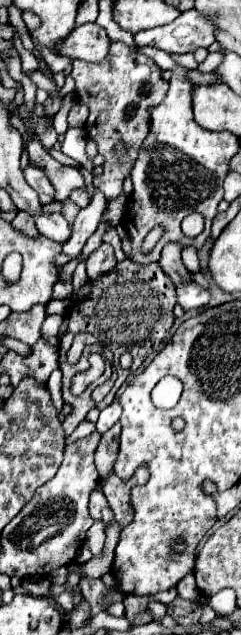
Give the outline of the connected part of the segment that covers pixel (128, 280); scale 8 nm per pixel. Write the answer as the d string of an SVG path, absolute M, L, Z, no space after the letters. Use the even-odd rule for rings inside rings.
M118 262L116 268L92 282L92 292L88 298L74 304L70 310L70 324L68 334L64 334L62 344L58 348L62 358L62 368L66 368L66 352L74 340L76 334L88 332L96 336L98 342L108 346L114 354L114 370L118 372L118 380L114 390L110 392L110 398L114 398L114 392L124 384L124 380L136 372L136 368L150 356L152 352L158 352L168 330L174 324L172 308L176 304L176 286L174 282L164 274L160 264L148 264L148 266L136 266L134 262ZM130 352L134 356L134 366L130 370L122 370L118 366L118 358Z

